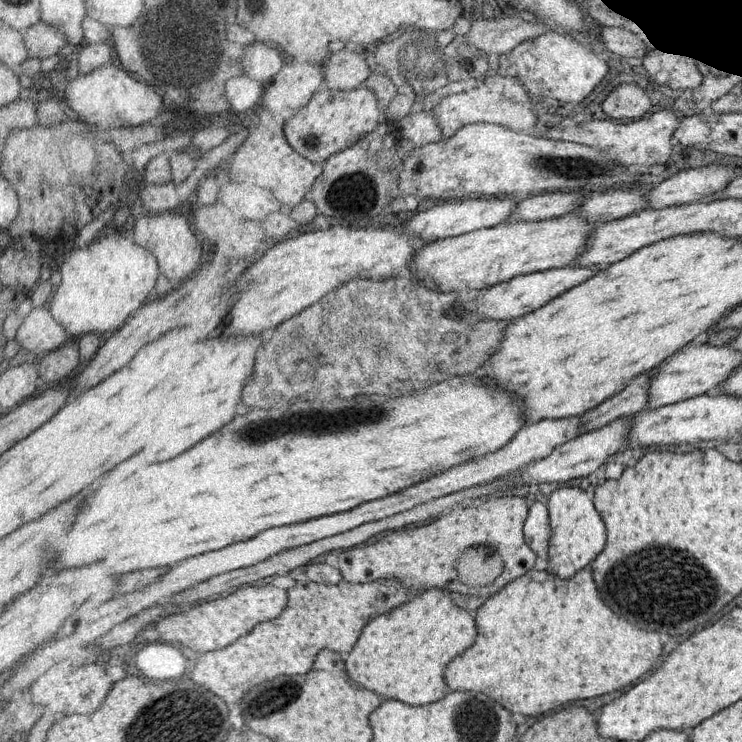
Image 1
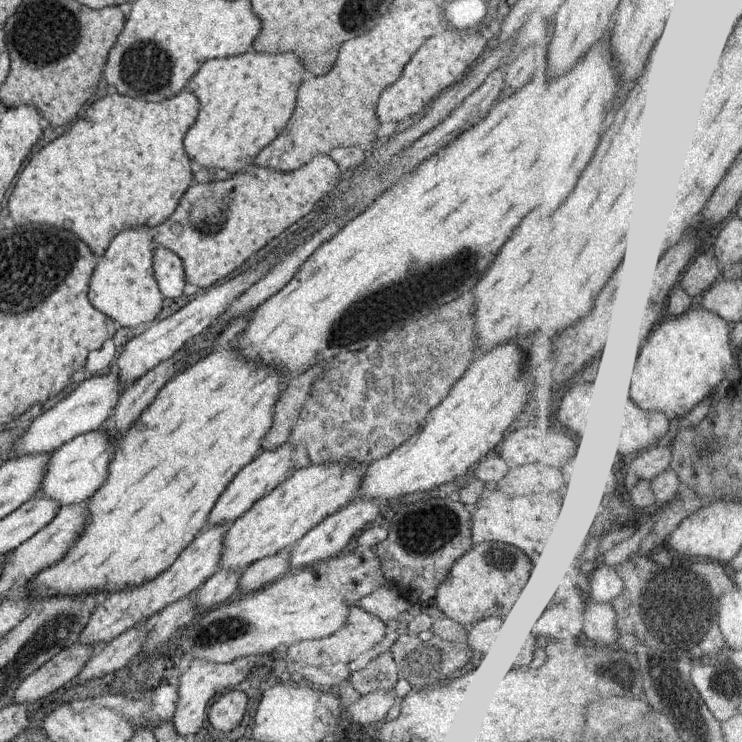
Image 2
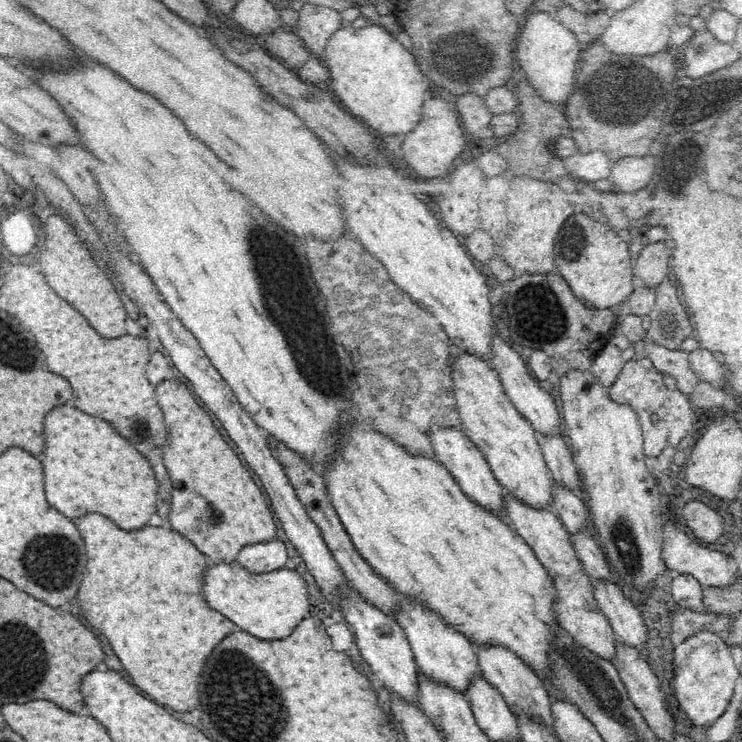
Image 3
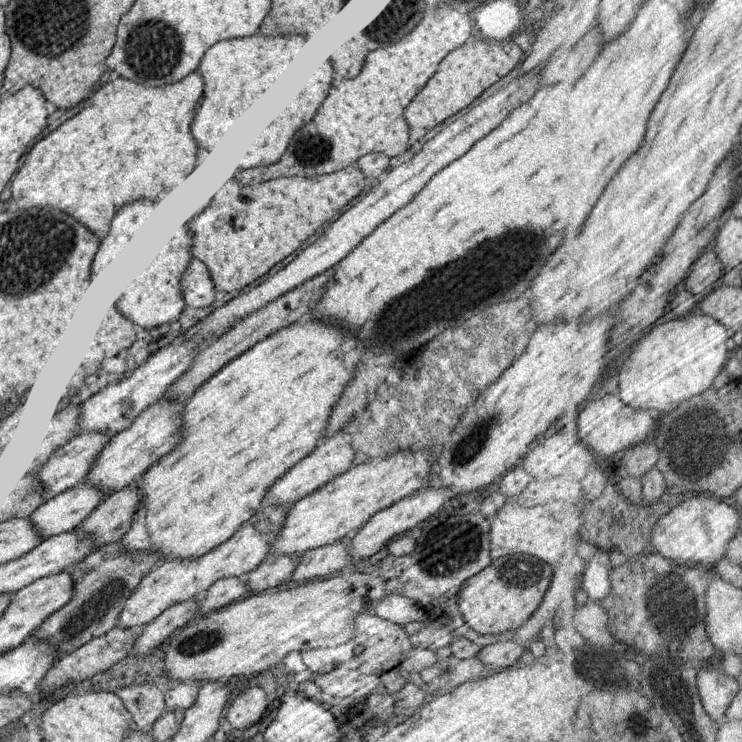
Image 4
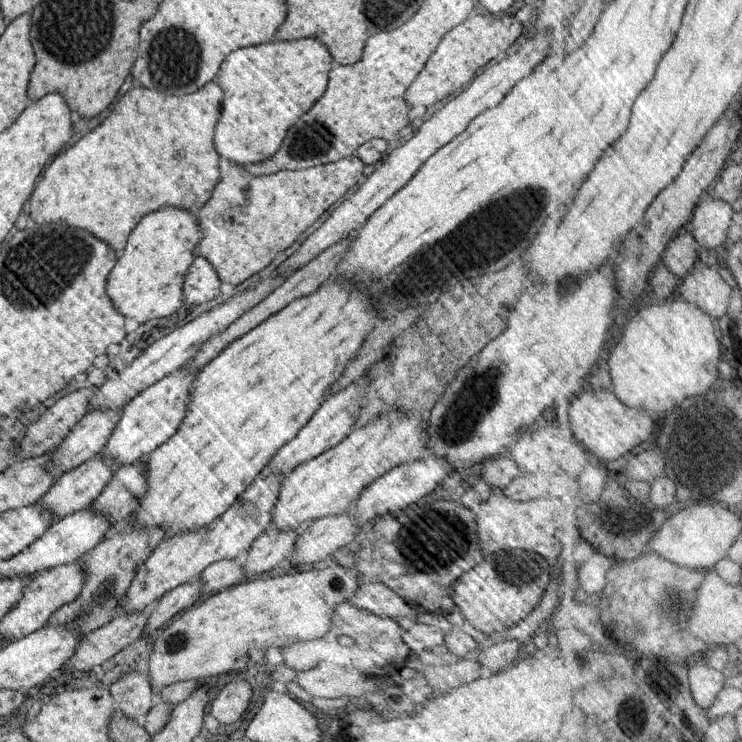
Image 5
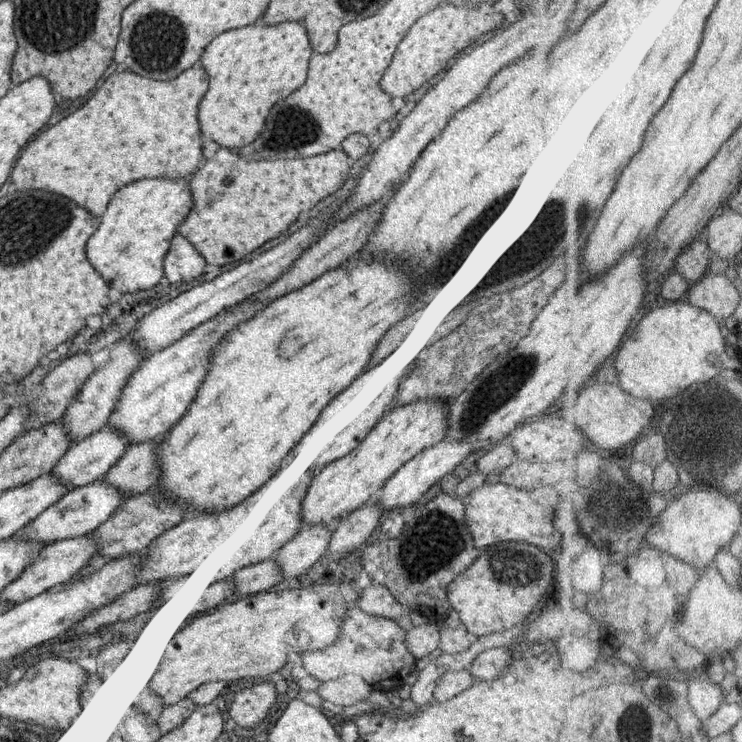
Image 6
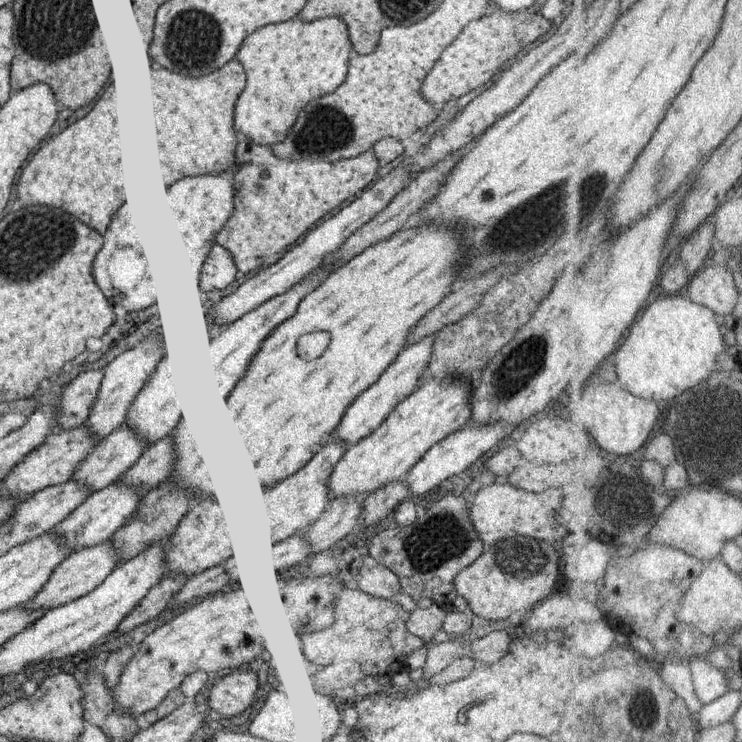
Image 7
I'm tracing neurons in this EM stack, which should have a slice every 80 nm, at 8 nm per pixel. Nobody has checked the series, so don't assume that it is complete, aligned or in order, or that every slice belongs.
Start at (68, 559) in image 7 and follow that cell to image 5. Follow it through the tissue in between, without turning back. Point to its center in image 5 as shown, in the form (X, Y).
(45, 592)

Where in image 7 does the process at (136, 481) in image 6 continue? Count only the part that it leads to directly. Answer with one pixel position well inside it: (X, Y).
(153, 468)

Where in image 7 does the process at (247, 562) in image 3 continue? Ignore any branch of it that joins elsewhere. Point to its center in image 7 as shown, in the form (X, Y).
(219, 271)

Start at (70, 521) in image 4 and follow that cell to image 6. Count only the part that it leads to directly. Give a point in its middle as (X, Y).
(86, 461)

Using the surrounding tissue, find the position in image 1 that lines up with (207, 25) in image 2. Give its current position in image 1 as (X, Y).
(406, 740)

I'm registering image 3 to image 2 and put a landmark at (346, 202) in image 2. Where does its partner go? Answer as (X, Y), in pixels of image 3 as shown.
(204, 378)

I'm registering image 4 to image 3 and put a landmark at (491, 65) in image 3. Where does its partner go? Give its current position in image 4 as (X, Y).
(686, 473)

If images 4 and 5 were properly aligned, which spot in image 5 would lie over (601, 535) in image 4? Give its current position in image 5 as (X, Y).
(605, 536)

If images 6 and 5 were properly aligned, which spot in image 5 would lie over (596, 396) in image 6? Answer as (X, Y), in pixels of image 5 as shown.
(589, 404)

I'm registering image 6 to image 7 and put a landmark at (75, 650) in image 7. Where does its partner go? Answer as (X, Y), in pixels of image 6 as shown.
(68, 629)

